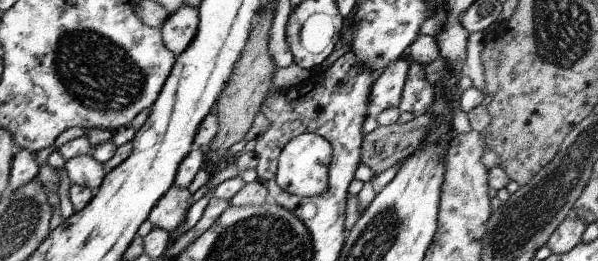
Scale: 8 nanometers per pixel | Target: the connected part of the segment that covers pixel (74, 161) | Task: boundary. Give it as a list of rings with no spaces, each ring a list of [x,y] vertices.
[[[89,154],[70,159],[66,162],[65,169],[72,184],[88,187],[94,193],[102,185],[107,175],[103,165]]]

